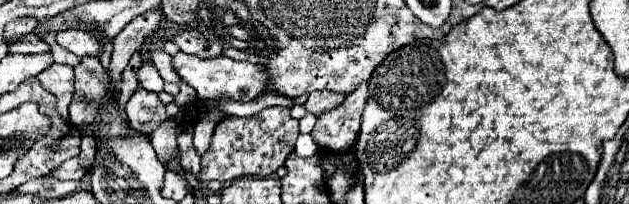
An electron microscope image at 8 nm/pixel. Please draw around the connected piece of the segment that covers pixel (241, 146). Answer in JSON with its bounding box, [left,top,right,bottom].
[198,106,298,182]

